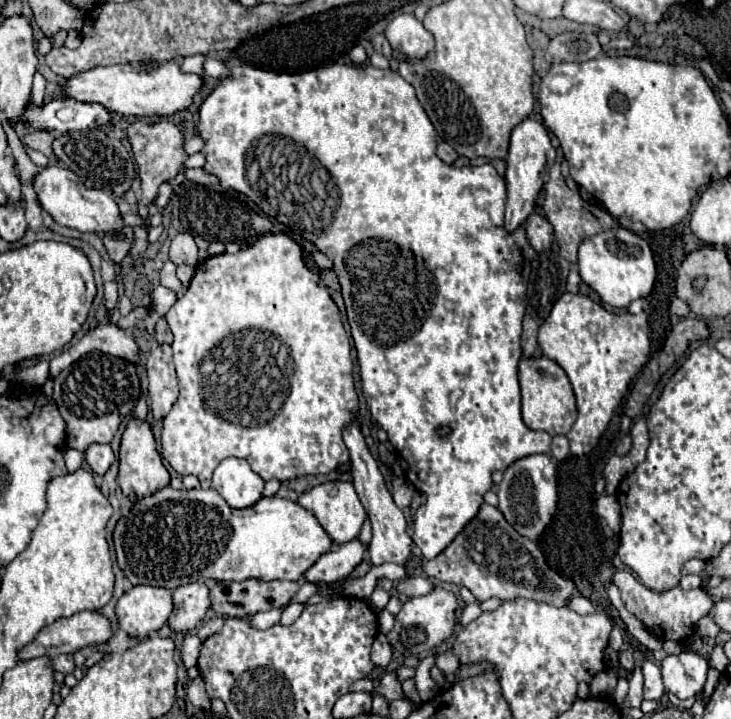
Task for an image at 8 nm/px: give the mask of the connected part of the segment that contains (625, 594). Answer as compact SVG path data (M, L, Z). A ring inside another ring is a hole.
M617 571L613 577L613 583L619 587L621 591L621 599L627 607L629 613L633 613L653 635L657 635L663 641L685 641L689 635L695 633L695 625L701 617L709 615L711 607L713 607L713 599L711 595L707 595L701 587L699 589L691 589L691 591L683 591L681 587L673 587L669 591L657 593L651 591L649 587L645 587L635 575L631 575L629 571Z

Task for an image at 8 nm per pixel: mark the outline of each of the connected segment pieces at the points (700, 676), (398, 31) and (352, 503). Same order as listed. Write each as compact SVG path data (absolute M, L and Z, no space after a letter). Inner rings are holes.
M693 651L667 655L661 661L661 673L667 693L673 693L677 699L689 699L697 695L705 685L707 657Z
M397 13L385 27L385 37L391 47L405 57L423 59L435 47L433 35L413 13Z
M335 481L335 483L317 485L311 491L303 493L297 499L297 503L317 517L317 521L321 523L321 527L325 529L325 533L329 535L329 539L333 543L347 543L351 539L355 539L359 535L359 531L361 531L361 525L363 525L365 517L367 517L361 501L357 497L357 491L355 491L355 487L351 483Z

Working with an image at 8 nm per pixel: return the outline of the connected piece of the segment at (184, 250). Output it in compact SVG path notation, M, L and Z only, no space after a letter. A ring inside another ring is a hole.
M177 233L173 237L169 259L175 265L197 265L197 245L189 233Z

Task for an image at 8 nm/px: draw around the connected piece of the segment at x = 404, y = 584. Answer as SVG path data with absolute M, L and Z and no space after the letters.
M407 577L397 585L397 591L407 597L421 597L421 595L429 595L433 587L435 585L429 577Z

